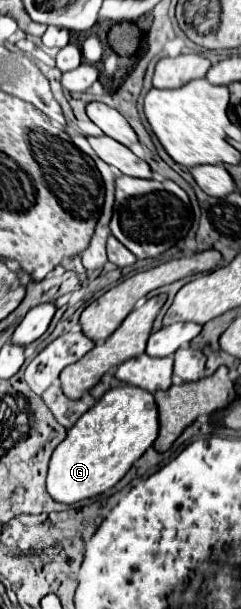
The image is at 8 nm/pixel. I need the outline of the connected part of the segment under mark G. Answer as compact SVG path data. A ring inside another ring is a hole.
M123 385L107 391L57 445L49 461L47 493L59 503L77 503L111 489L157 439L157 405L149 391Z

